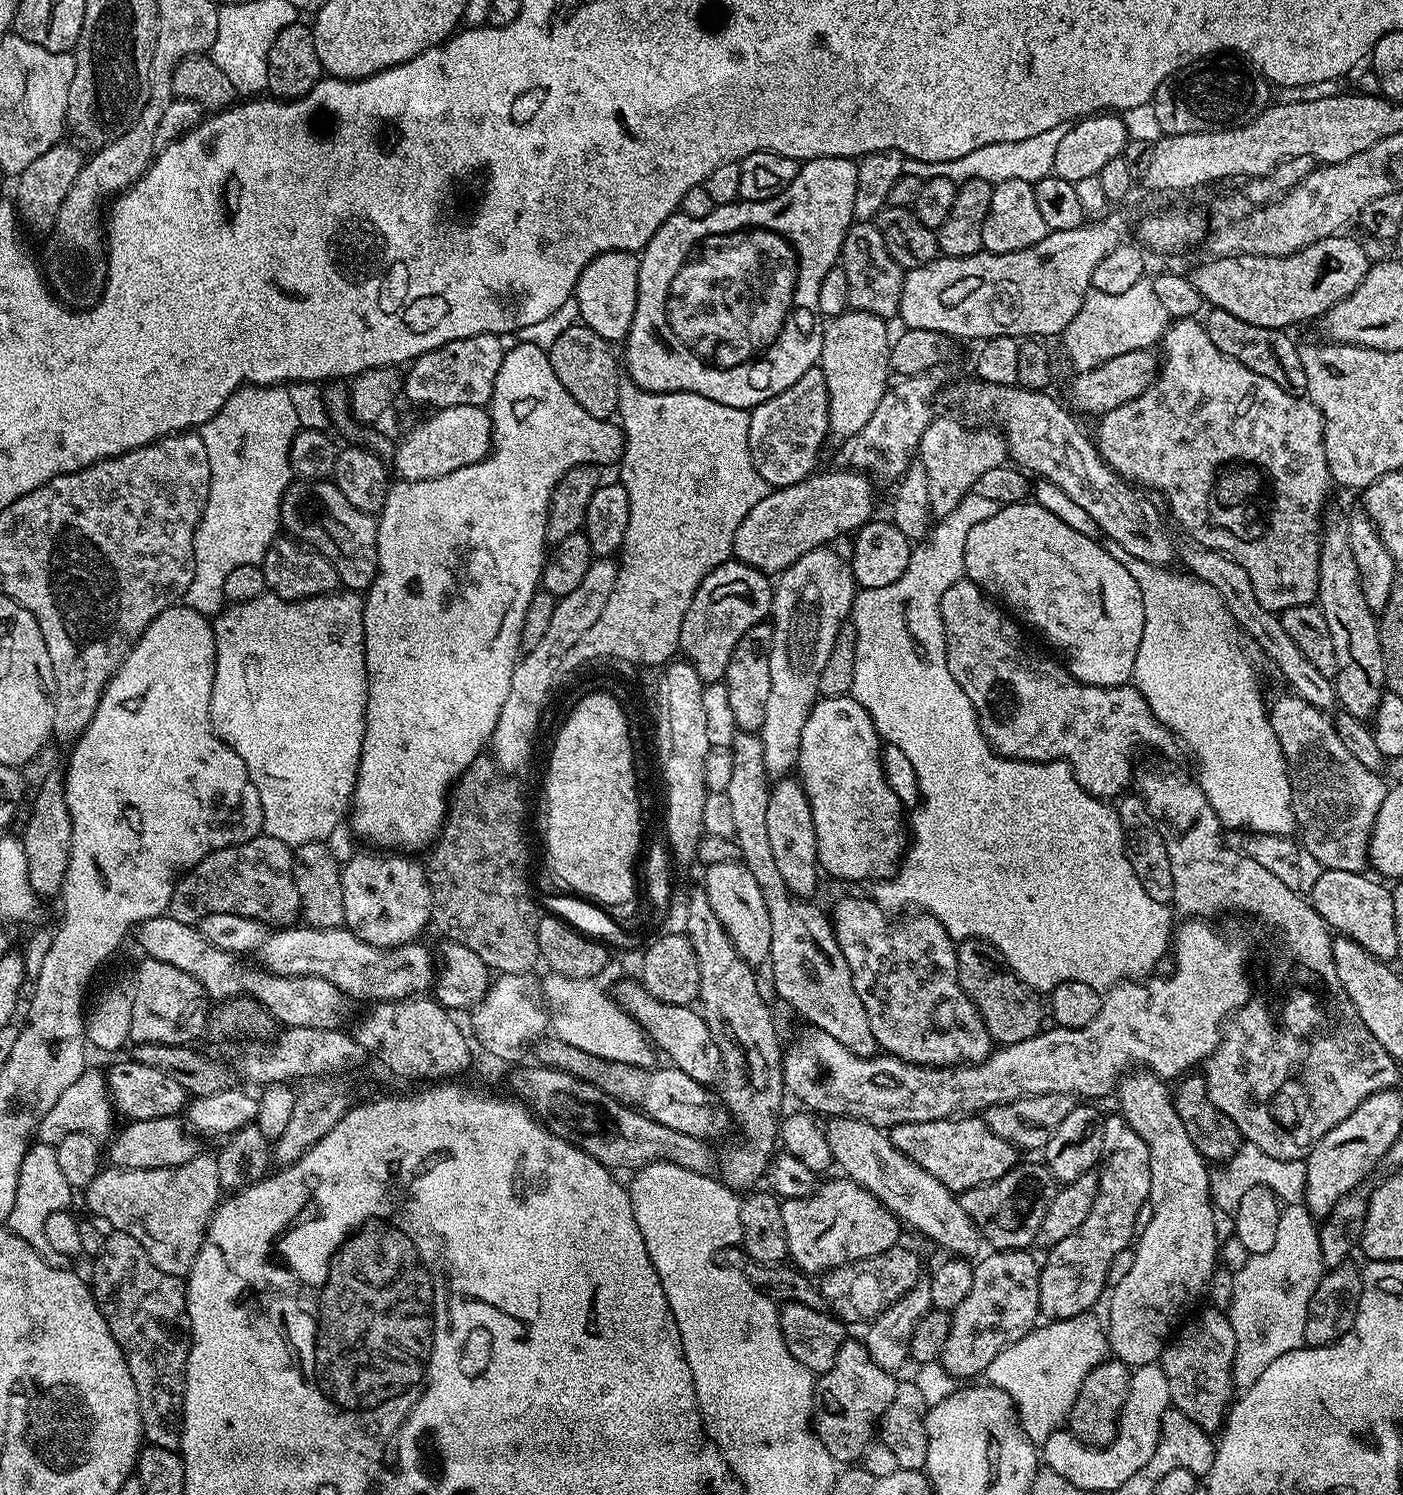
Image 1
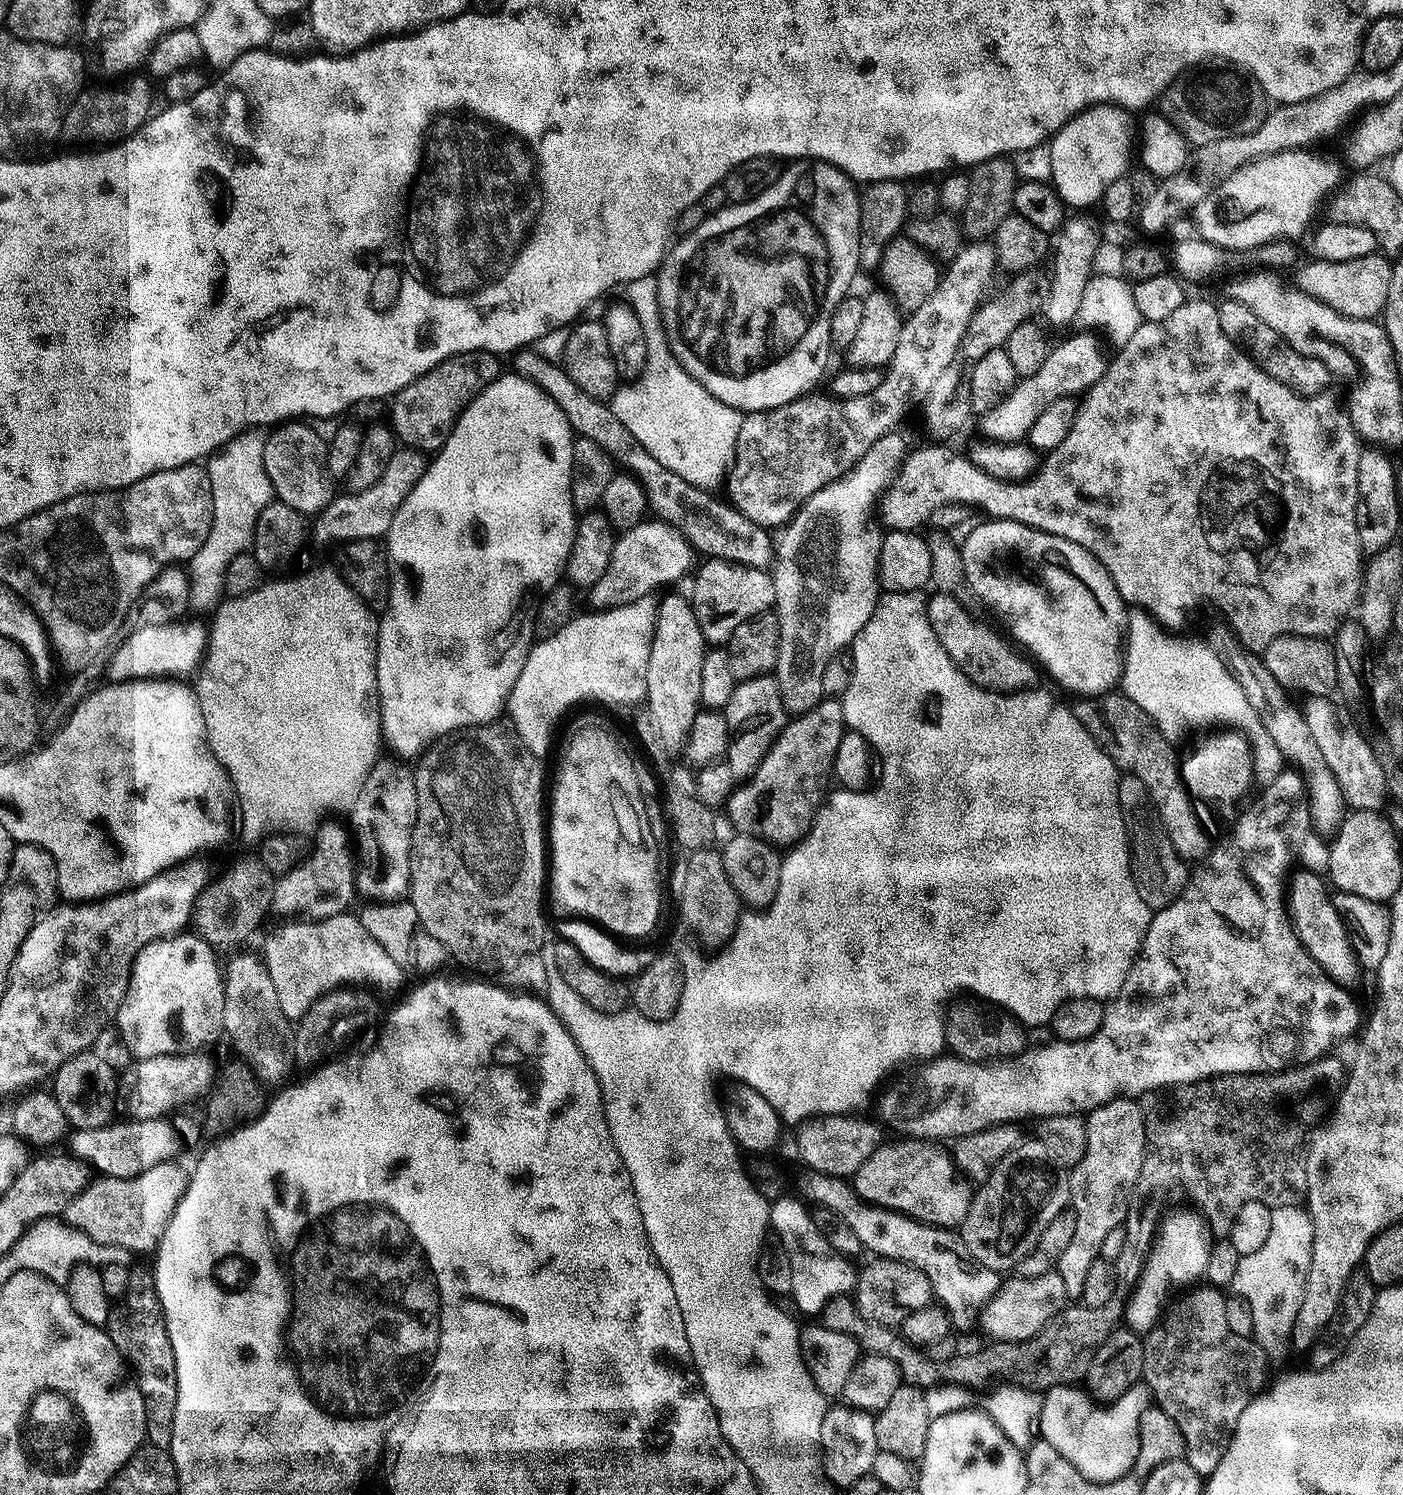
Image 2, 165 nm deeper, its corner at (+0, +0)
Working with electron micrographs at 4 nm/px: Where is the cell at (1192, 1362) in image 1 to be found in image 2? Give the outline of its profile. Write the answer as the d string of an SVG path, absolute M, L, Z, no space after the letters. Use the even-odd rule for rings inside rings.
M1211 1286L1200 1287L1193 1287L1189 1296L1182 1297L1176 1305L1173 1303L1163 1313L1160 1323L1147 1333L1144 1340L1142 1380L1152 1393L1155 1407L1170 1414L1178 1430L1182 1430L1188 1464L1194 1466L1194 1470L1202 1478L1207 1478L1214 1470L1218 1470L1218 1462L1222 1462L1222 1454L1226 1454L1228 1444L1232 1441L1232 1432L1238 1420L1242 1418L1242 1410L1246 1410L1252 1398L1260 1395L1265 1387L1266 1357L1260 1351L1259 1344L1230 1330L1230 1325L1226 1322L1225 1293Z

